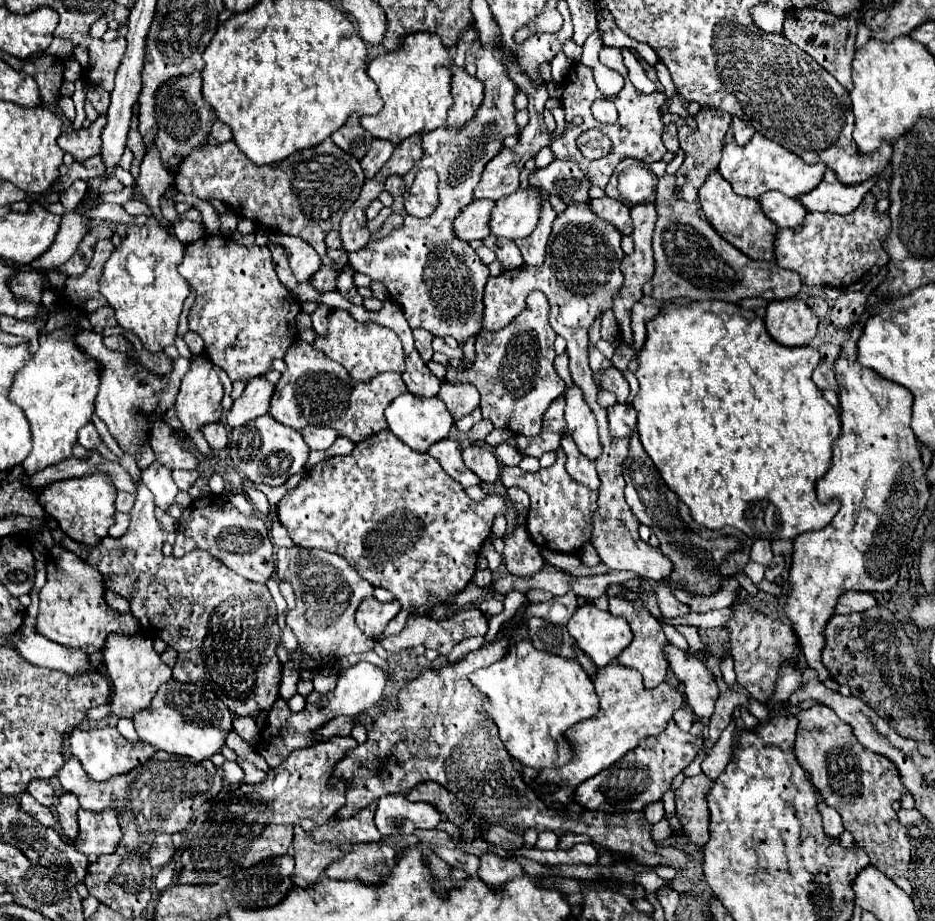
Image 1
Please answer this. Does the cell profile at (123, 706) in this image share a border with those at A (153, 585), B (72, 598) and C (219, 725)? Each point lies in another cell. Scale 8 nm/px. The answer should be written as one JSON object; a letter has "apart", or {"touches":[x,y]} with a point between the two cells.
{"A":{"touches":[144,636]},"B":{"touches":[118,634]},"C":{"touches":[151,698]}}

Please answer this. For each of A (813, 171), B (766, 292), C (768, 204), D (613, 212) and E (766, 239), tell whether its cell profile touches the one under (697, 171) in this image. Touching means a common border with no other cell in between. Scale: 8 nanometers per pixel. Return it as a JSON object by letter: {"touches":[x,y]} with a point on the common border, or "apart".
{"A":{"touches":[720,157]},"B":{"touches":[680,198]},"C":"apart","D":"apart","E":{"touches":[704,181]}}

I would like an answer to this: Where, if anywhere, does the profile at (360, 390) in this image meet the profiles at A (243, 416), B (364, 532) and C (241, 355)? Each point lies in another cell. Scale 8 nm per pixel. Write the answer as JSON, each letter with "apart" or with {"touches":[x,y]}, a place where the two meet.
{"A":{"touches":[270,399]},"B":{"touches":[370,435]},"C":{"touches":[289,346]}}

